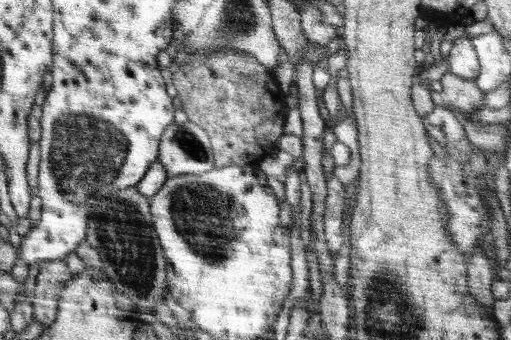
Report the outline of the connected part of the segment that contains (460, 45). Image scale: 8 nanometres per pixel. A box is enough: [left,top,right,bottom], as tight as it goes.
[448,38,481,80]

